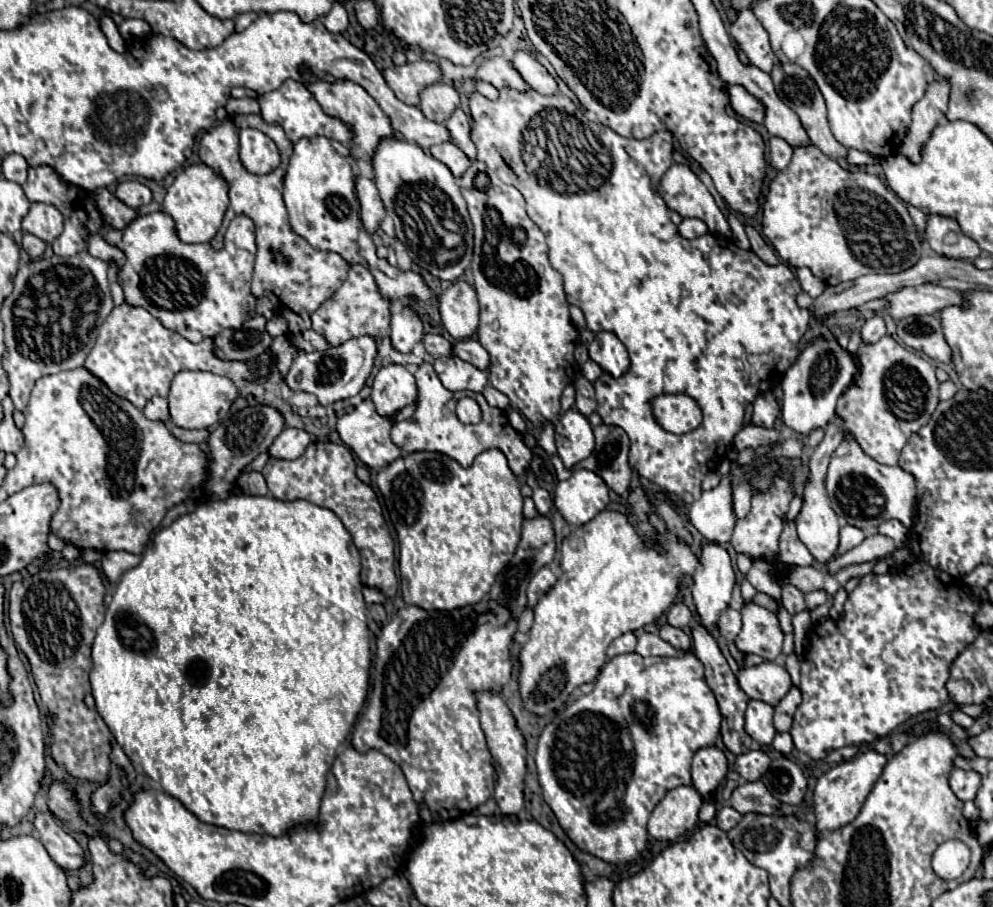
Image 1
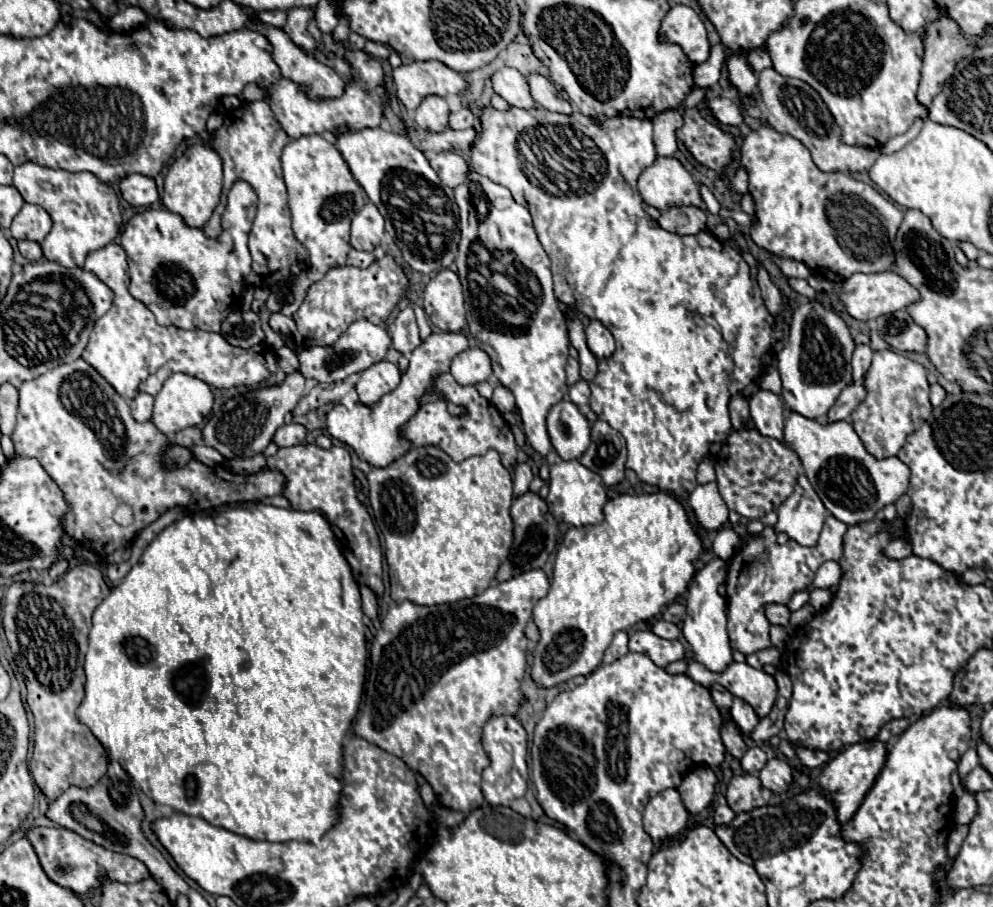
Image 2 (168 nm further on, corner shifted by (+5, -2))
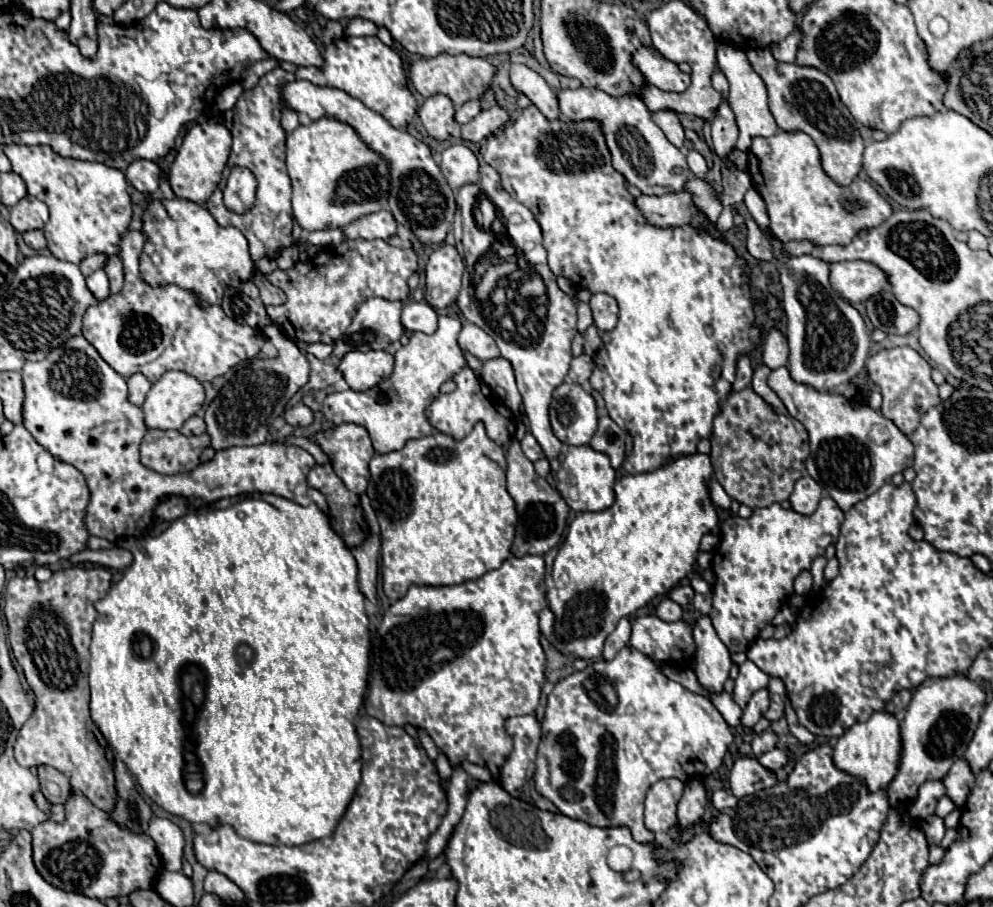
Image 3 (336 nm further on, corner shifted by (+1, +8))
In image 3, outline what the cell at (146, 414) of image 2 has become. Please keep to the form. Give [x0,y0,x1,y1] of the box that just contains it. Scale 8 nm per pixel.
[126,373,152,407]

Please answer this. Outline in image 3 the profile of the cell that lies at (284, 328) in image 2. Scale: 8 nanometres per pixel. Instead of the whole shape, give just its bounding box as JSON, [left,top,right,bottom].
[248,273,286,305]

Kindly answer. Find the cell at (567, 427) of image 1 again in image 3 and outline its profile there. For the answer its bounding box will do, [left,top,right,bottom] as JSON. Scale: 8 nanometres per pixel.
[550,381,598,445]

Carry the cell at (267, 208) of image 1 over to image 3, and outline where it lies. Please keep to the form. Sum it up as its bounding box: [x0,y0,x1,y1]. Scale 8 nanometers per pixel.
[206,67,298,261]

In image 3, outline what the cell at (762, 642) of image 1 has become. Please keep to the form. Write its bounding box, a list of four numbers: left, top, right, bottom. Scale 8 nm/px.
[710,497,844,651]

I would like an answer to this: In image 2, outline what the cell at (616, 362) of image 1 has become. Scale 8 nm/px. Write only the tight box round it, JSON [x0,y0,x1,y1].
[586,321,616,359]

